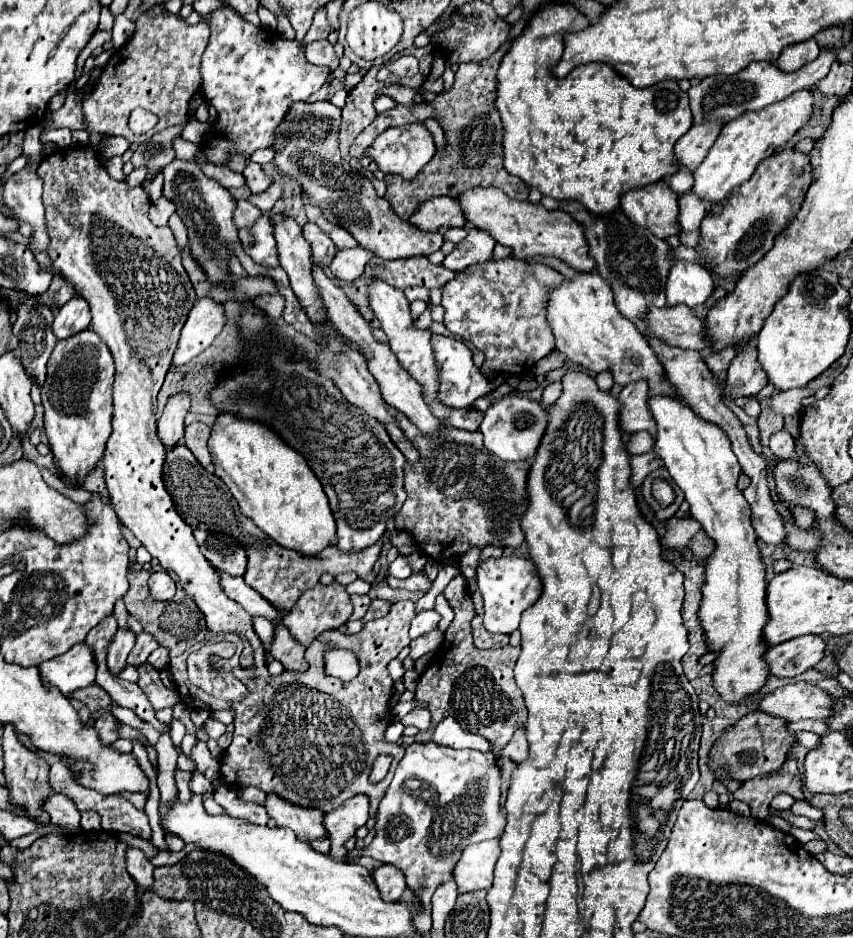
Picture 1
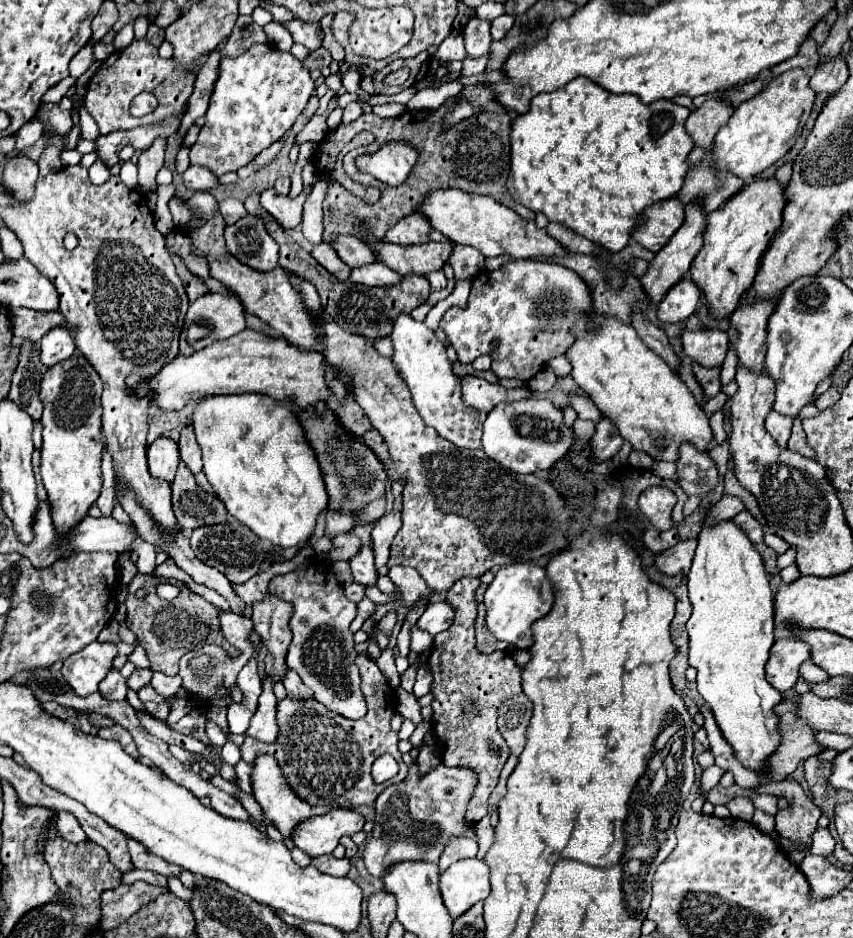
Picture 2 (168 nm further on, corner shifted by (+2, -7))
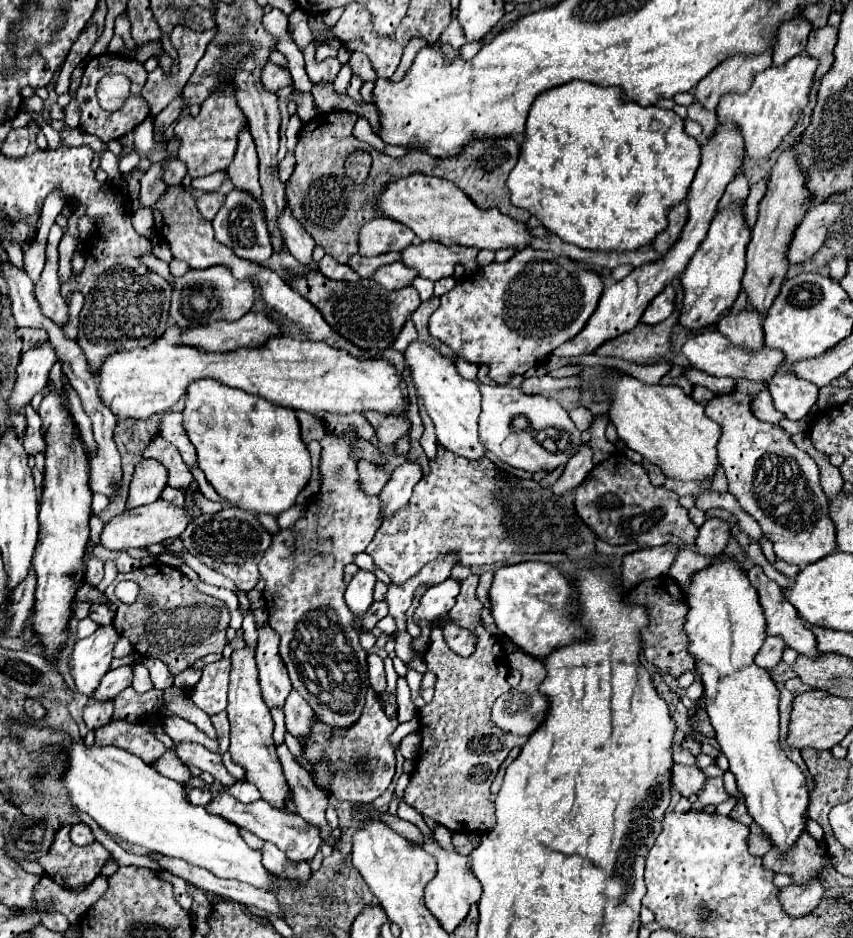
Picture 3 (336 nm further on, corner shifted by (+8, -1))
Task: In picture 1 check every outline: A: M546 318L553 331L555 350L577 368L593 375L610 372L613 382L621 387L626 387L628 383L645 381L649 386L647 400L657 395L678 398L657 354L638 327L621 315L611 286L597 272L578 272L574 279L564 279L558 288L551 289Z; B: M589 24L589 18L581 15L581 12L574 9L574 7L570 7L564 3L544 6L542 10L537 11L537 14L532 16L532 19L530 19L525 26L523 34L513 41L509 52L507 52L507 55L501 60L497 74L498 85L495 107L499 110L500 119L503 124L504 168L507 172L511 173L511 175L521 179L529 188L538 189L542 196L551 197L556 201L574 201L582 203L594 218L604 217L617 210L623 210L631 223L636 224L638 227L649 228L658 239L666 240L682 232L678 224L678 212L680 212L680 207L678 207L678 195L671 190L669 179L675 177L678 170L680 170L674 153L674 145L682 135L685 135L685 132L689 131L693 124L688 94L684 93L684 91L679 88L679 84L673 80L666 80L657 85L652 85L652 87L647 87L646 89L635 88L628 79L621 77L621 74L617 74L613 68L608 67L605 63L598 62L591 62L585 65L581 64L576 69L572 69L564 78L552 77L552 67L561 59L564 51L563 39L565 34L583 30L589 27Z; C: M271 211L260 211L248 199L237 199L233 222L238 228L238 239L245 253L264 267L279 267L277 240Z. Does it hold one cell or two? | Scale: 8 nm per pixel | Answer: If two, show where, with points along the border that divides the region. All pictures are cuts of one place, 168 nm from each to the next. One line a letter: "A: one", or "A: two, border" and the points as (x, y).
A: one
B: two, border (668, 179), (657, 180), (640, 188), (628, 190), (619, 199), (620, 209)
C: two, border (262, 212), (261, 216), (250, 226), (238, 228)

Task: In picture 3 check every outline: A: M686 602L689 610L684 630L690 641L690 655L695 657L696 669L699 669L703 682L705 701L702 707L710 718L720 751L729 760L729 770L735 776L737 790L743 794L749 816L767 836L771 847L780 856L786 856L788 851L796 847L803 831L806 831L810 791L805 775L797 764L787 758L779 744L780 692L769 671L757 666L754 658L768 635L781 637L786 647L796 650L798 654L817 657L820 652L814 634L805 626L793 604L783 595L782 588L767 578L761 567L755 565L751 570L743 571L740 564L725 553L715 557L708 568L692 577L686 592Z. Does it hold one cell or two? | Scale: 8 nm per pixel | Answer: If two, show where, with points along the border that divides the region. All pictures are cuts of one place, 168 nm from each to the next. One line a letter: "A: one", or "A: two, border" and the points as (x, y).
A: two, border (743, 571), (742, 573), (757, 595), (761, 613), (764, 616), (765, 633), (767, 635)

